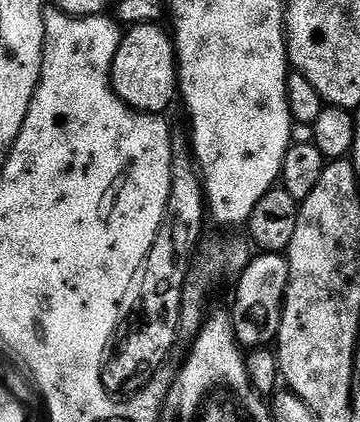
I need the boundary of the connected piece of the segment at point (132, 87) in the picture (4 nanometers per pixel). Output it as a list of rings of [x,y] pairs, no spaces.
[[[139,23],[131,28],[121,38],[120,48],[112,62],[112,88],[116,96],[133,111],[153,117],[163,116],[163,111],[178,99],[176,45],[171,34],[162,28],[155,23]]]

